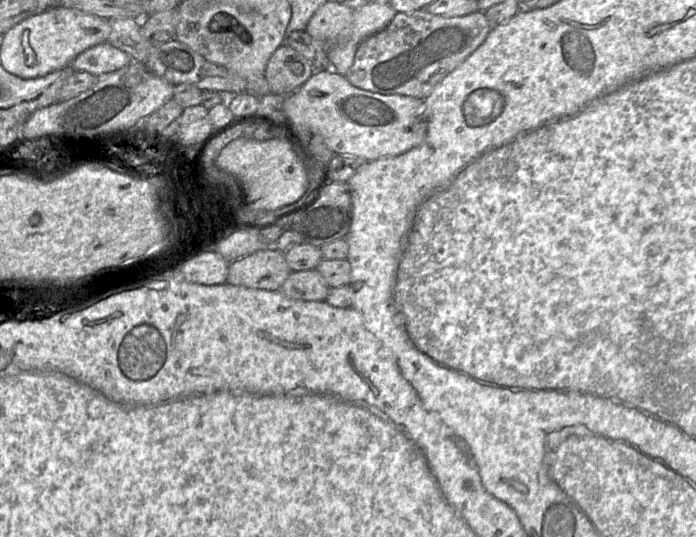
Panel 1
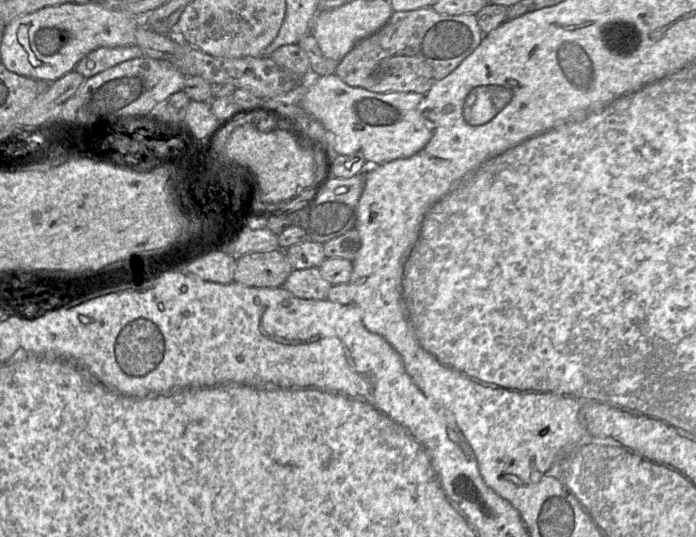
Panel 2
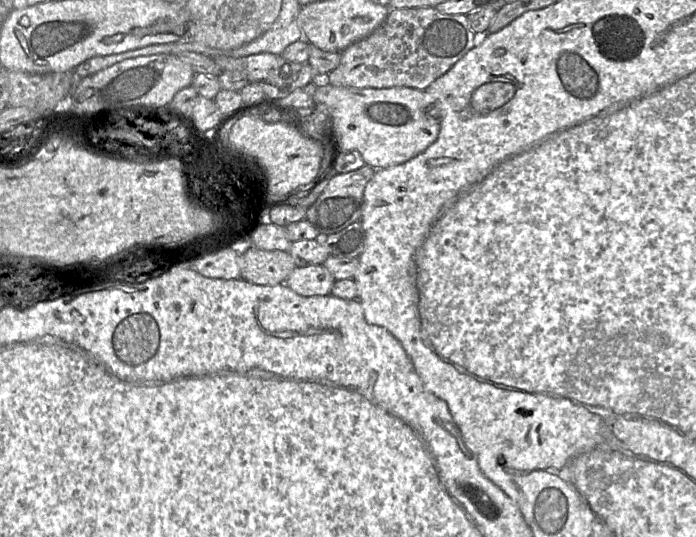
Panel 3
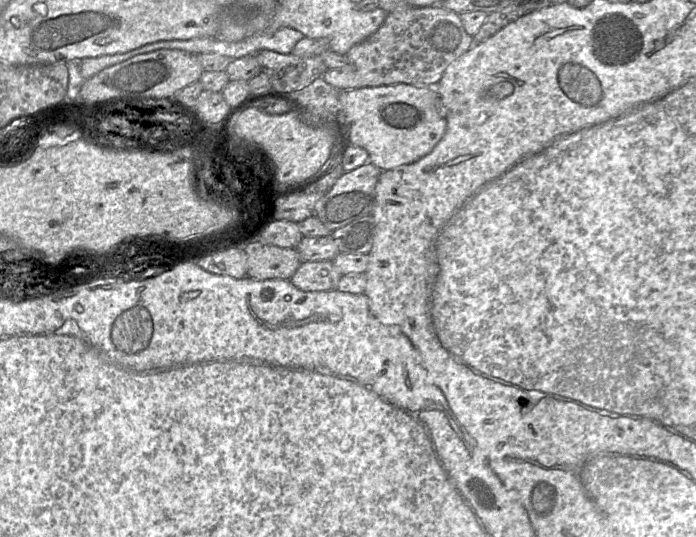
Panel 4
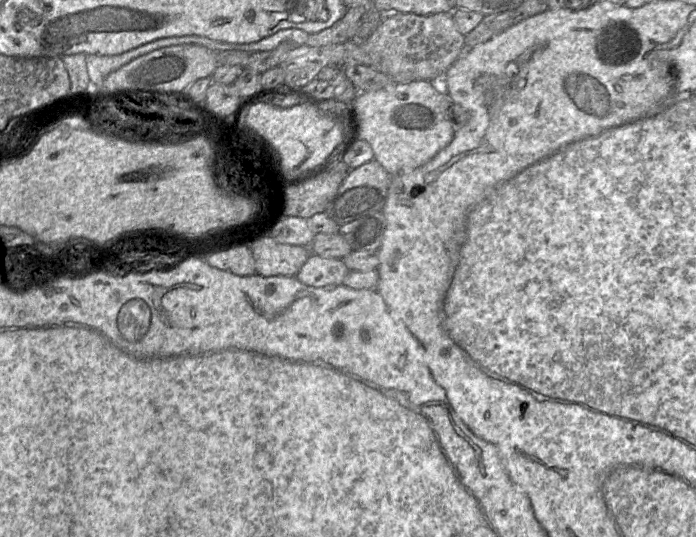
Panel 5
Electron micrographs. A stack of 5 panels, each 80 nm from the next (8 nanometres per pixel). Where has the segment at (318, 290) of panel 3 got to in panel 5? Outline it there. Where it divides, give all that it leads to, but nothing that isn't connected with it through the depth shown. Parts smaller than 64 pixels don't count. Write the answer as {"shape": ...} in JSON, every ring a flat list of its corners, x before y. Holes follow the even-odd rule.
{"shape":[[310,254,296,278,311,287,337,287,343,283,349,272,342,259,323,258]]}

